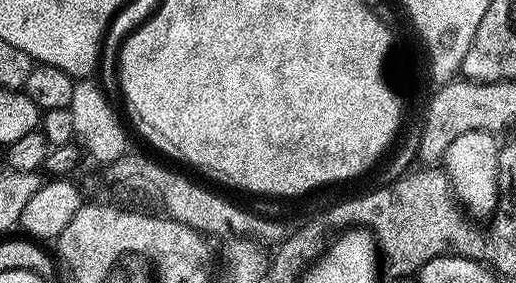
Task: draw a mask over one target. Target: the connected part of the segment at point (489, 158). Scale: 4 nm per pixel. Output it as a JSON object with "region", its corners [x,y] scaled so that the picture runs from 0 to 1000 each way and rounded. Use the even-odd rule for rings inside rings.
{"region":[[[955,463],[891,470],[891,484],[868,512],[853,565],[882,707],[921,781],[948,777],[965,731],[965,488]]]}

